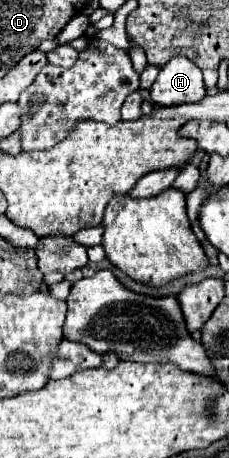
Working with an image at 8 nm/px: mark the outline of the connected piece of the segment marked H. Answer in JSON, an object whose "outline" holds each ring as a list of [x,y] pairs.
{"outline":[[[174,55],[160,67],[158,79],[150,87],[150,99],[158,105],[198,103],[206,95],[202,71],[184,55]]]}

